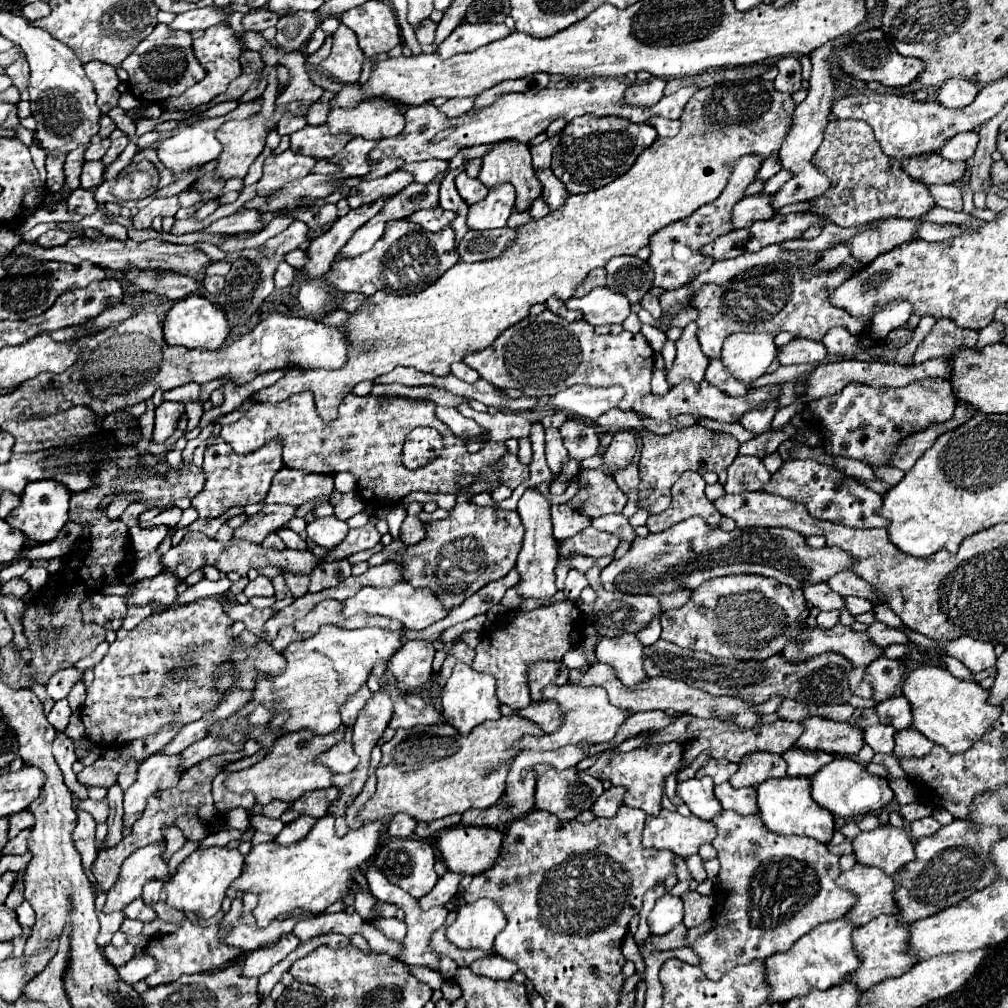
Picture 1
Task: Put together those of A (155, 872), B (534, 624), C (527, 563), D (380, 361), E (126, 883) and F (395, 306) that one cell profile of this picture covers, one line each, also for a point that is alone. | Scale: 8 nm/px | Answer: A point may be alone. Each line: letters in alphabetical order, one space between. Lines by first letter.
A E
B
C
D F

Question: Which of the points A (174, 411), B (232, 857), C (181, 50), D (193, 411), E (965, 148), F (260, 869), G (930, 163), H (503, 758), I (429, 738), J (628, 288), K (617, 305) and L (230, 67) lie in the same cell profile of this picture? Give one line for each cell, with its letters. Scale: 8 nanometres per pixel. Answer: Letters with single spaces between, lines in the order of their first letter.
A
B
C
D
E
F
G
H I
J
K
L

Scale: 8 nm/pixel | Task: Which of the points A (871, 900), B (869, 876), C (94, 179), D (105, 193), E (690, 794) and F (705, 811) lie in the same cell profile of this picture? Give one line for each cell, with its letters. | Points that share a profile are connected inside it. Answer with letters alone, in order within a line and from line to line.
A B
C
D
E F

